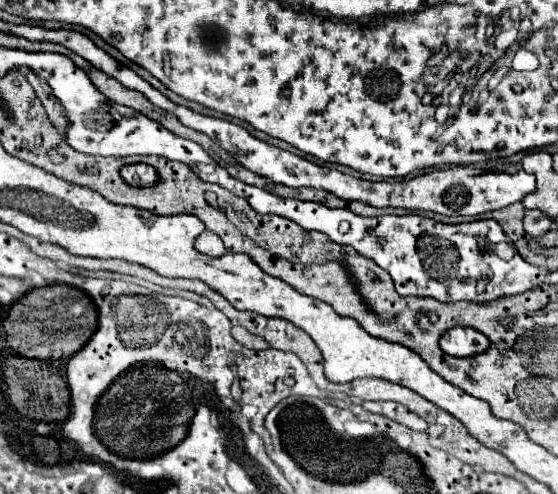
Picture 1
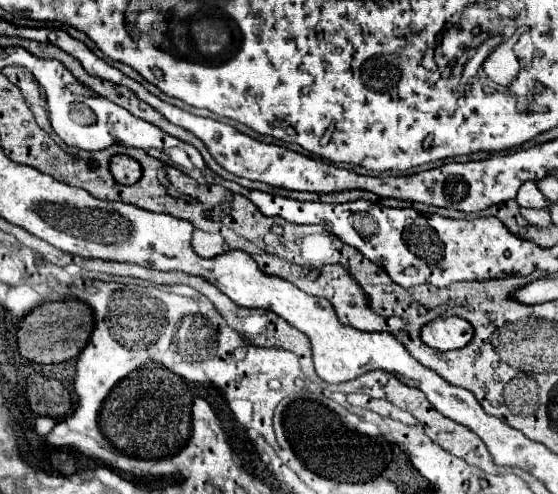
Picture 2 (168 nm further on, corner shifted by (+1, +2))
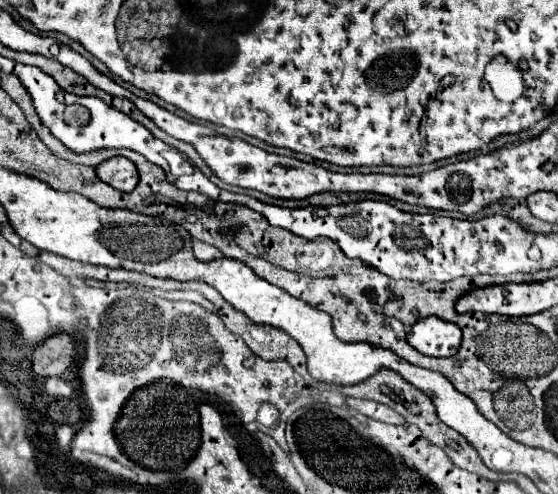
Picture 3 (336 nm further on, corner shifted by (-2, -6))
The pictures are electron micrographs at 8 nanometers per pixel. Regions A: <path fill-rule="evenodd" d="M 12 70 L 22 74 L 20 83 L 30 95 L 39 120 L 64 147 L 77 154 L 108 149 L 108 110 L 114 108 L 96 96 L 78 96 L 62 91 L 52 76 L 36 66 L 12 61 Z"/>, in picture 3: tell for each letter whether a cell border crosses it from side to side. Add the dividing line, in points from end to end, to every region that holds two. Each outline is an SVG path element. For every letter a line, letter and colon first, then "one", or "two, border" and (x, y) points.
A: one

